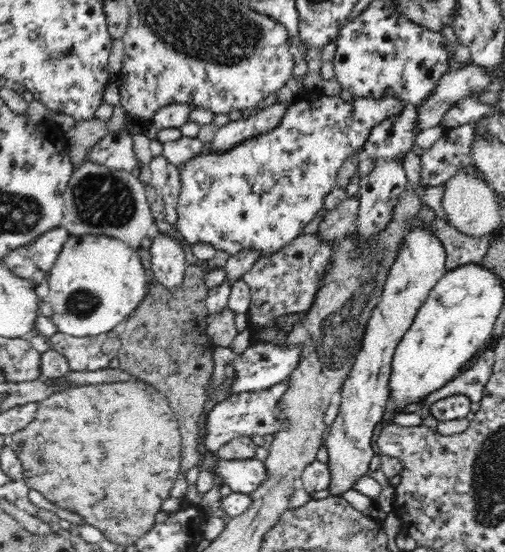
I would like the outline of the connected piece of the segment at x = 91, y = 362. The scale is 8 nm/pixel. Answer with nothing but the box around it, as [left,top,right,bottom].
[50,330,122,371]

